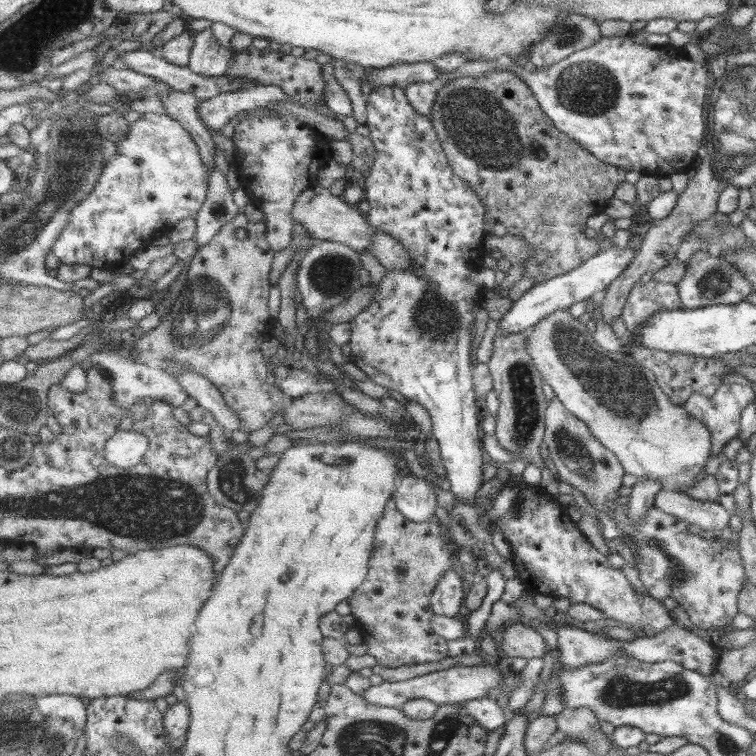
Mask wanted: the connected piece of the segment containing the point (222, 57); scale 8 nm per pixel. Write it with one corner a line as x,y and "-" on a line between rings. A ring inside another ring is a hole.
209,28
195,32
193,37
189,70
209,78
227,75
234,60
233,50
219,44

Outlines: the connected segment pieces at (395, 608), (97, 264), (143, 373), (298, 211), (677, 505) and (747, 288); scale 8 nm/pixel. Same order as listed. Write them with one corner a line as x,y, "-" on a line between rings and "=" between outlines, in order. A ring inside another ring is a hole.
394,496
388,500
383,516
375,529
375,548
370,559
370,571
363,584
347,599
351,614
360,622
359,628
369,645
368,653
388,670
403,664
437,662
450,656
450,641
431,628
434,618
432,596
444,574
453,567
451,543
437,520
415,522
409,520
396,504
=
147,112
133,123
129,132
117,142
117,154
106,159
106,170
92,193
77,208
72,210
71,222
63,230
53,253
65,265
88,265
90,268
120,270
130,264
133,255
141,247
154,244
157,234
170,230
183,218
196,218
194,239
199,248
209,244
213,237
231,222
242,208
233,202
233,189
221,170
208,173
196,140
174,118
164,114
=
104,348
93,352
91,362
93,365
99,364
103,366
112,375
114,391
119,407
131,408
140,401
156,399
167,402
173,405
174,408
179,408
187,402
187,398
190,396
173,374
169,374
157,366
152,367
138,363
137,361
130,361
123,355
115,354
111,350
=
318,184
309,186
299,195
298,202
292,212
297,223
301,223
315,238
340,242
353,247
357,252
367,250
374,244
374,232
376,228
369,222
366,215
357,209
356,205
350,205
342,196
333,196
328,188
=
659,489
652,506
676,519
699,526
700,530
719,532
728,526
730,514
719,503
699,501
683,492
=
698,248
688,260
681,280
676,283
679,301
684,309
701,308
715,304
737,304
753,292
751,283
739,273
737,267
720,258
709,249

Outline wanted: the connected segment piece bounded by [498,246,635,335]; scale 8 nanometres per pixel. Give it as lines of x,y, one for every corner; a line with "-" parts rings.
611,246
599,251
595,256
583,261
580,266
570,270
566,274
535,283
523,295
511,304
511,308
498,320
501,333
517,333
528,331
533,324
545,318
547,314
553,314
557,310
568,309
573,303
589,299
594,293
604,291
622,270
631,264
635,250
623,247
621,249

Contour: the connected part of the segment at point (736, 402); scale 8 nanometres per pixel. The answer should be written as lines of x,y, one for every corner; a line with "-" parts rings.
719,383
711,397
691,393
681,404
691,419
705,425
709,431
710,456
721,452
723,444
738,436
738,421
744,404
751,398
747,385

